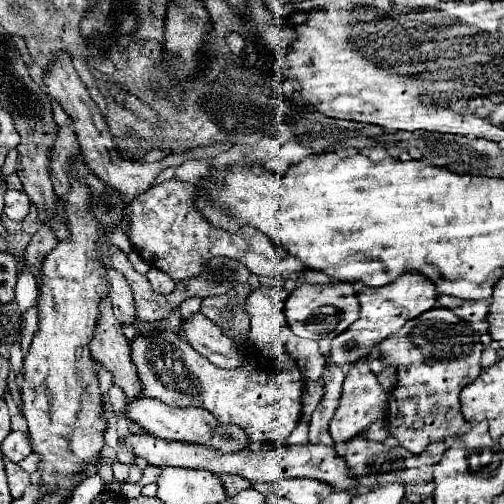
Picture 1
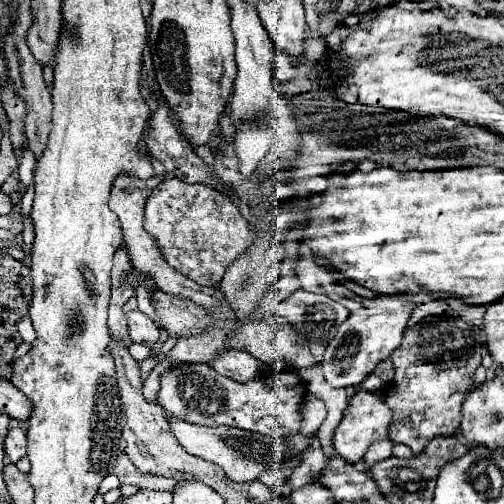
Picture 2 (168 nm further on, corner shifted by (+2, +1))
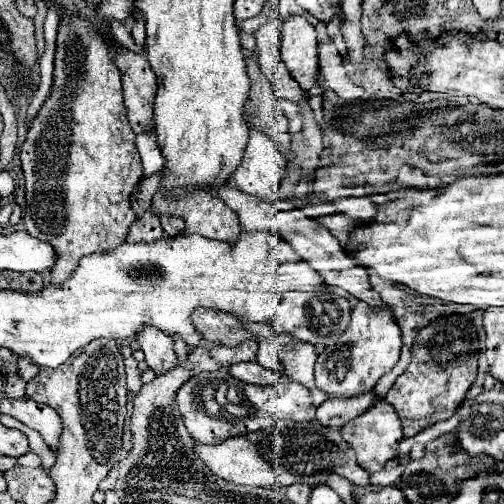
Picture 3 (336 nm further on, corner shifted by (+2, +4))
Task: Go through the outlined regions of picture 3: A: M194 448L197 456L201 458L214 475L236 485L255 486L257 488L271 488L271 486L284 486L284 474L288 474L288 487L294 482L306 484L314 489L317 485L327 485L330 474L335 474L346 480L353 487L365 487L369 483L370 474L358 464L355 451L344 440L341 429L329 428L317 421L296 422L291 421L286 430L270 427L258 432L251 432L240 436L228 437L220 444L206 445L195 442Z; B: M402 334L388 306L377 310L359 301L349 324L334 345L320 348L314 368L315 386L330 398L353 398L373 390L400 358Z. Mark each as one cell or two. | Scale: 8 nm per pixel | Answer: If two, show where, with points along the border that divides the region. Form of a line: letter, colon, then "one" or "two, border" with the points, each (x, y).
A: one
B: one

